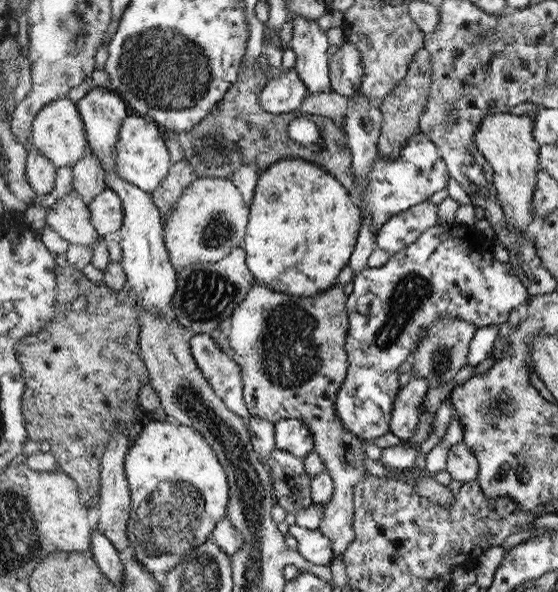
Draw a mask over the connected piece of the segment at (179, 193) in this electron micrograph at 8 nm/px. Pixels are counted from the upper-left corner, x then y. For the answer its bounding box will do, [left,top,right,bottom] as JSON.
[153,158,198,219]

